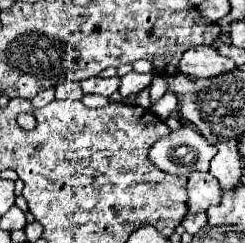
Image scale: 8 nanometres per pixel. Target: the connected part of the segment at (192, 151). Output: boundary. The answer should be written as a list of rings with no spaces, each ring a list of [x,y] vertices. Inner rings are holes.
[[[187,125],[161,137],[159,143],[151,147],[151,161],[161,171],[187,175],[191,171],[209,171],[215,153],[215,145],[211,145],[197,129]]]

